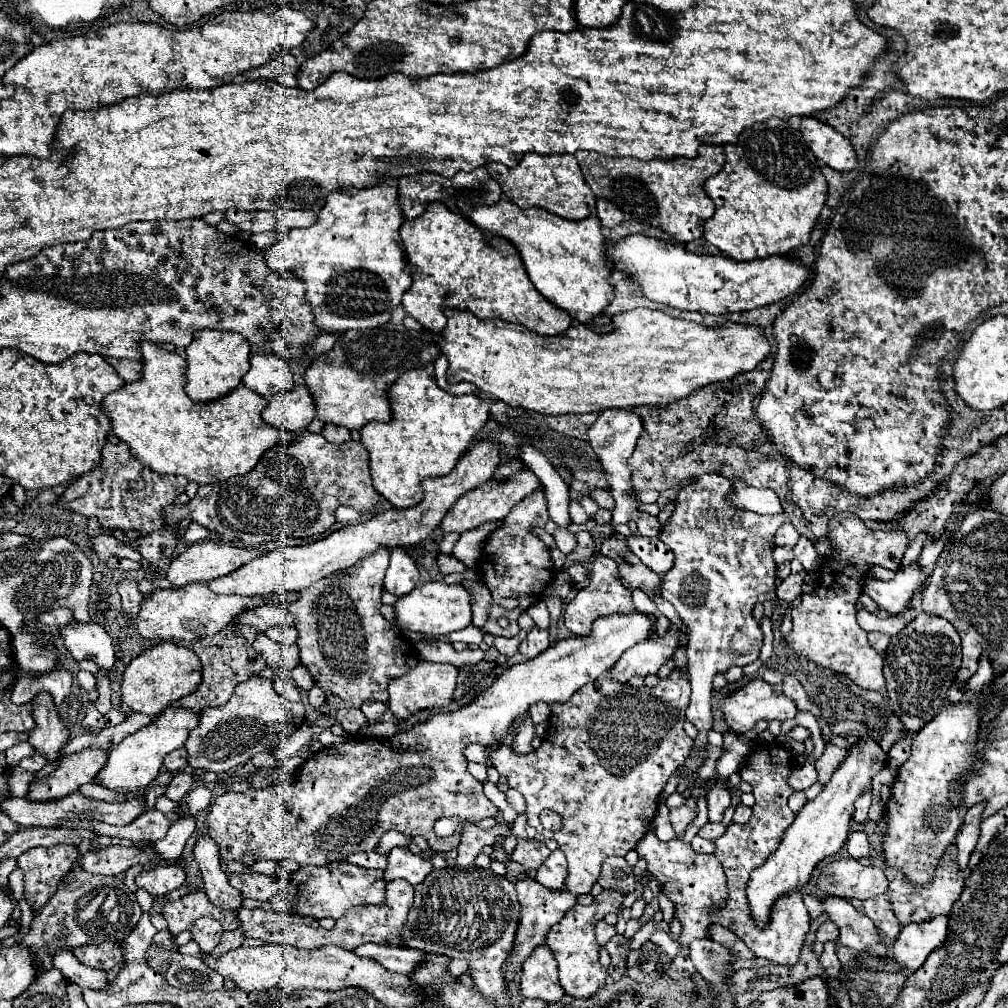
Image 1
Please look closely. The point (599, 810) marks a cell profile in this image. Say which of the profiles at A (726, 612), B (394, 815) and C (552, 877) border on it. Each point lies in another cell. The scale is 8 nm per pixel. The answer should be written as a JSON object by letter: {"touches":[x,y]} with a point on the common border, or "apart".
{"A":{"touches":[676,770]},"B":{"touches":[579,688]},"C":{"touches":[565,878]}}

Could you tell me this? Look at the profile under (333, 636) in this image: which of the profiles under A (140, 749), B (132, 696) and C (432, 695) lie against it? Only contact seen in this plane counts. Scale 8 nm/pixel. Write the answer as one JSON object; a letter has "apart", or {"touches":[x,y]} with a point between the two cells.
{"A":"apart","B":"apart","C":{"touches":[396,677]}}

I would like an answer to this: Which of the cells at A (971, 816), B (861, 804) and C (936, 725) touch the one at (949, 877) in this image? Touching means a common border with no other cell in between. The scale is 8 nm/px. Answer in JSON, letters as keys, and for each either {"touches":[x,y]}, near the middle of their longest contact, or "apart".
{"A":{"touches":[956,858]},"B":"apart","C":{"touches":[931,876]}}

